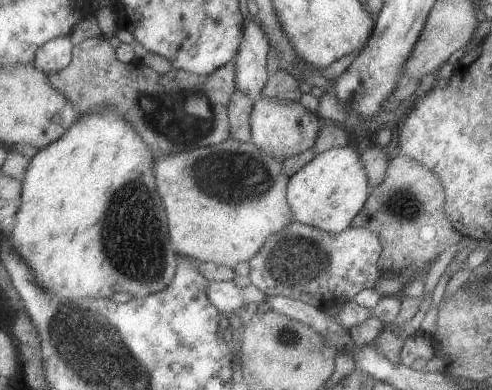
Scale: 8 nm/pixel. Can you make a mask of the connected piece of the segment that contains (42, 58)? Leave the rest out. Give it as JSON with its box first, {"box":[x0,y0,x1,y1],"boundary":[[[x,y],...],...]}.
{"box":[35,35,75,74],"boundary":[[[68,35],[56,37],[37,52],[35,66],[48,74],[62,71],[72,62],[75,46]]]}

